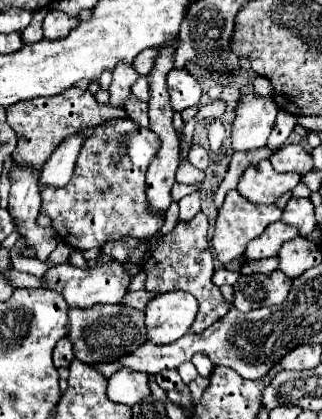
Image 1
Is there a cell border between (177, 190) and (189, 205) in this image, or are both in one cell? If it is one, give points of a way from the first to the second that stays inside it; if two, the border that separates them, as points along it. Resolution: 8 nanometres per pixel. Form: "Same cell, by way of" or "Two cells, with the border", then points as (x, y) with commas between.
Two cells, with the border (179, 203), (179, 201), (181, 201), (181, 199), (183, 199), (185, 195), (189, 195), (189, 193), (194, 193), (195, 191), (199, 191)

